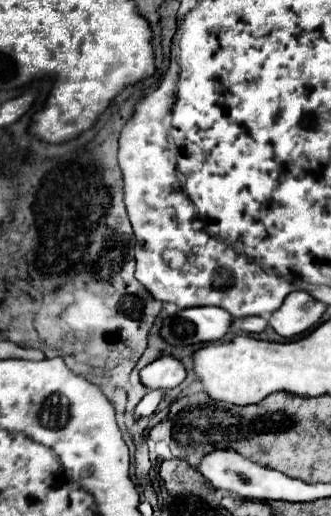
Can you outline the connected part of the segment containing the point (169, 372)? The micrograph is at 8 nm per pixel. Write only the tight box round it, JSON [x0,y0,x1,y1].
[141,357,185,389]

